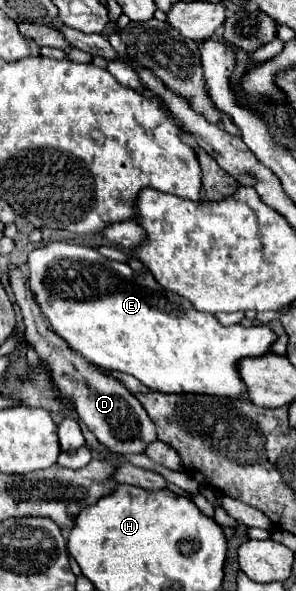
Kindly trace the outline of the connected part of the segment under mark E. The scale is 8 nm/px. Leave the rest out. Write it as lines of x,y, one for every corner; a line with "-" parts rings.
46,243
44,247
34,249
28,255
28,285
30,285
30,289
32,289
34,297
36,297
36,303
42,309
44,317
52,325
52,331
56,335
60,335
68,343
68,347
72,351
80,353
84,359
88,359
90,363
94,363
100,369
130,373
130,375
138,377
146,387
154,389
154,391
160,391
160,393
206,393
206,395
216,395
216,397
240,397
240,395
246,393
246,385
242,383
242,379
240,379
240,375
236,371
236,361
242,359
242,357
264,355
264,353
268,353
268,347
276,341
276,335
266,325
252,325
252,327
242,327
242,325
224,327
224,325
220,325
212,315
196,311
186,299
180,299
176,293
166,291
148,271
144,271
142,275
138,275
136,271
130,269
130,265
118,263
118,261
110,261
110,259
106,259
104,255
100,255
92,247
70,245
70,243

